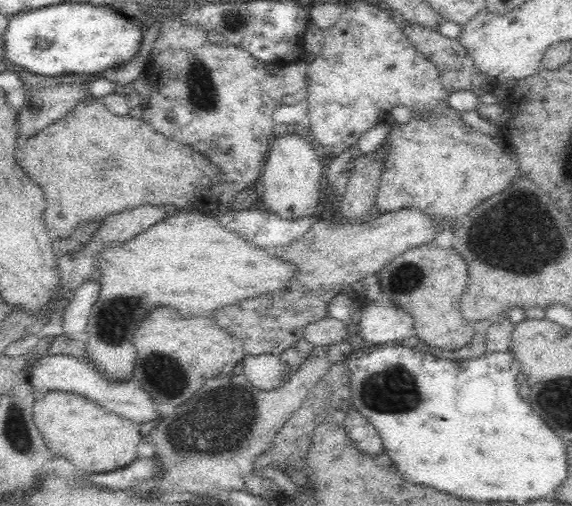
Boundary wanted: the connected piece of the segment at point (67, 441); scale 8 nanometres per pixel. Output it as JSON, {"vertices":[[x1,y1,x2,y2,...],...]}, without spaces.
{"vertices":[[48,390,34,403,34,421,54,455,66,457,84,473,108,473,130,465,138,456,138,444,143,441,139,424,120,415,104,411,94,401,84,397]]}

